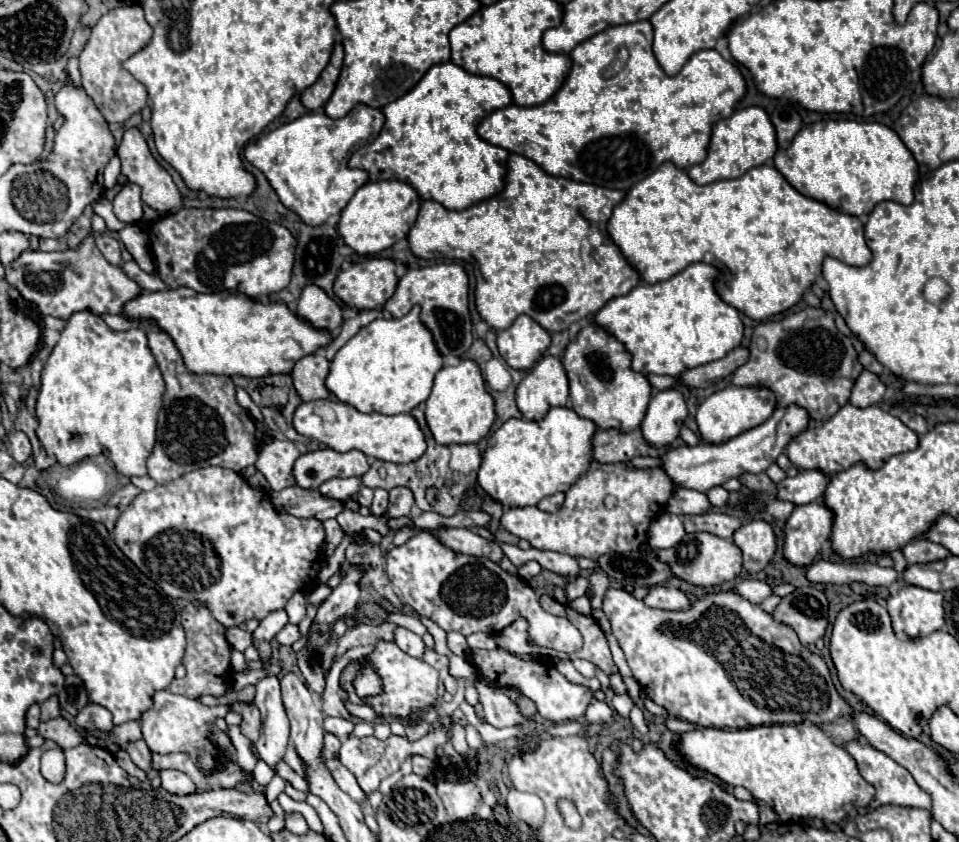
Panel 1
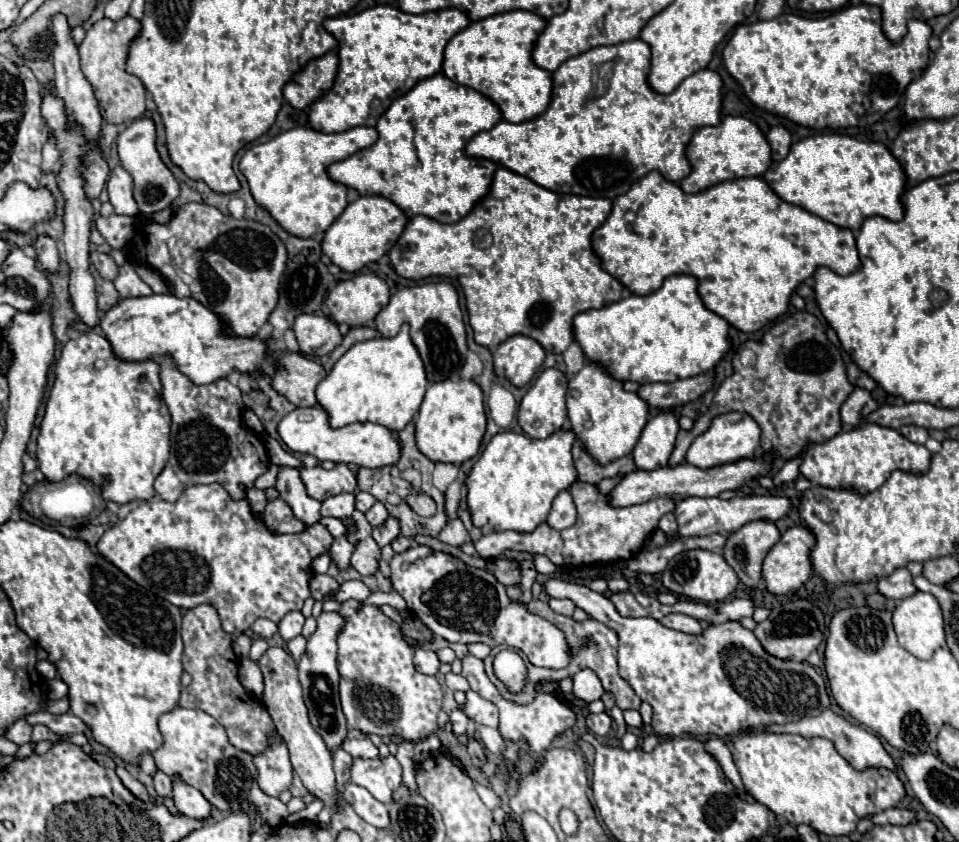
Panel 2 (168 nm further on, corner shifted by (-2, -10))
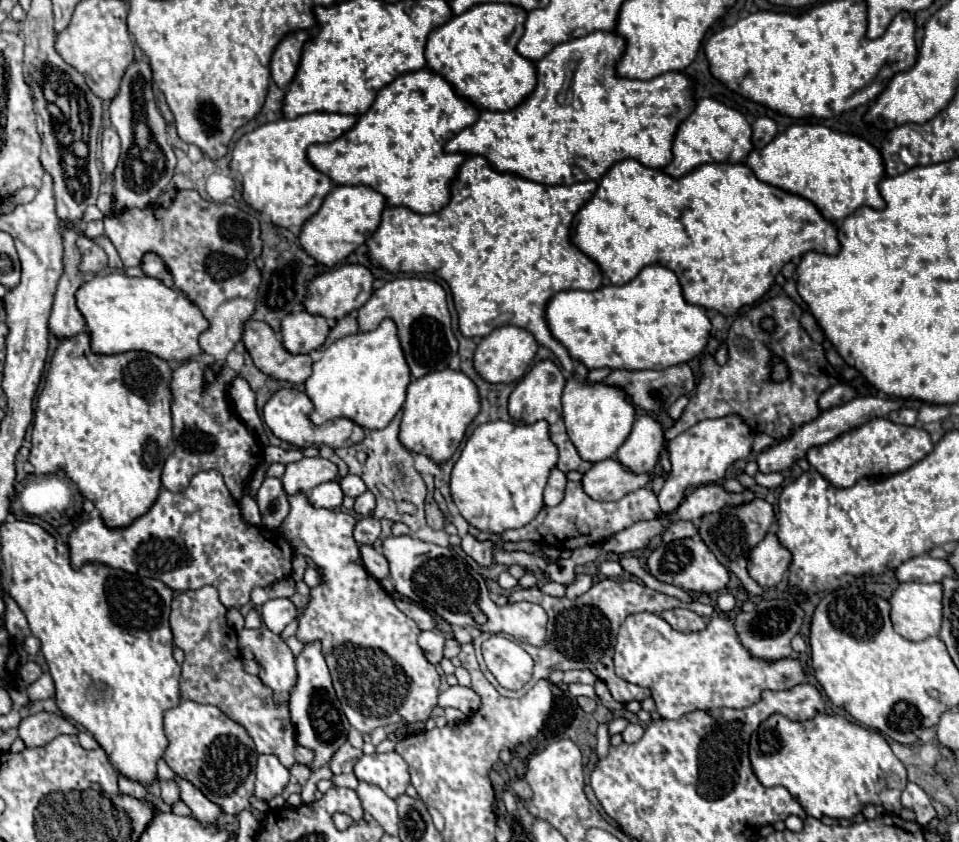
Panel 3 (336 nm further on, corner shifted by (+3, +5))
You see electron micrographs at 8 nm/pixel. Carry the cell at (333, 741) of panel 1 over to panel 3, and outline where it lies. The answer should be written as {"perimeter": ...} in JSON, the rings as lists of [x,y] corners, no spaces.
{"perimeter":[[[345,743],[335,755],[333,755],[333,761],[329,763],[331,771],[335,775],[339,773],[351,773],[353,771],[353,765],[357,759],[363,757],[363,751],[361,749],[355,749],[351,743]]]}

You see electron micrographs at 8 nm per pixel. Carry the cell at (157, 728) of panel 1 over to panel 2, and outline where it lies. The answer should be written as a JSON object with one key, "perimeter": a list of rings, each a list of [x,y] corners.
{"perimeter":[[[176,706],[158,720],[164,744],[152,752],[156,768],[168,776],[182,776],[182,780],[204,794],[204,798],[218,810],[234,812],[240,802],[248,798],[256,768],[252,756],[234,748],[228,742],[224,726],[202,710]]]}

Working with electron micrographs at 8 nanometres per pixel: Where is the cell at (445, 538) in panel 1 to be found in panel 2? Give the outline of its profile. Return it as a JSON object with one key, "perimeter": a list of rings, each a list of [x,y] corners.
{"perimeter":[[[494,558],[494,560],[486,560],[486,568],[504,584],[520,584],[520,572],[518,572],[518,562],[508,560],[508,558]]]}

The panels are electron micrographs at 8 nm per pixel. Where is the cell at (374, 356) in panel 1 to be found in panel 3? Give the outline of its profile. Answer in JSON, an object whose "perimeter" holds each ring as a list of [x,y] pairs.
{"perimeter":[[[385,319],[375,331],[335,341],[323,351],[323,357],[313,363],[313,373],[305,381],[305,393],[315,405],[309,419],[315,425],[323,425],[325,421],[345,417],[367,431],[383,429],[405,403],[409,381],[411,373],[397,341],[397,327],[391,319]]]}

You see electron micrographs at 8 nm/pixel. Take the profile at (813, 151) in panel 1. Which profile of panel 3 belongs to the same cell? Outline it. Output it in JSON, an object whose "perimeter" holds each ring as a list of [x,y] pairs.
{"perimeter":[[[791,125],[763,149],[753,149],[745,163],[761,181],[811,201],[831,223],[839,223],[863,205],[877,211],[885,209],[877,189],[885,175],[881,155],[873,145],[855,135],[837,133],[823,125]]]}

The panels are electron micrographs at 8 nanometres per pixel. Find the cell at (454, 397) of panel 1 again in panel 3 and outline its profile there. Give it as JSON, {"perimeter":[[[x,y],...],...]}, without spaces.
{"perimeter":[[[443,369],[411,381],[399,427],[399,441],[411,453],[423,453],[435,463],[445,463],[457,451],[469,423],[479,413],[475,383],[461,371]]]}

